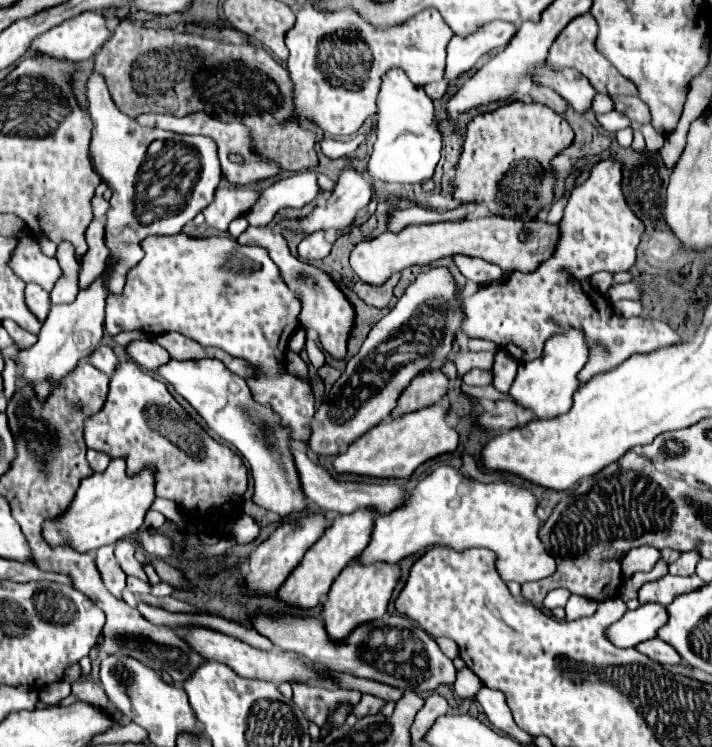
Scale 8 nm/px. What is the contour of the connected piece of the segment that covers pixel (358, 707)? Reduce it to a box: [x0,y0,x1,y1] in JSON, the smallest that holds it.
[352,694,386,718]

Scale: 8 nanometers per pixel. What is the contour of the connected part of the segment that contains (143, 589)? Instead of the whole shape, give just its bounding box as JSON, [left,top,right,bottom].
[126,576,150,596]

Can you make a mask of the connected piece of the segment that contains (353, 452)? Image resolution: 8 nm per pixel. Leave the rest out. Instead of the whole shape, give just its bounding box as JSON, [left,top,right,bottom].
[334,406,456,478]

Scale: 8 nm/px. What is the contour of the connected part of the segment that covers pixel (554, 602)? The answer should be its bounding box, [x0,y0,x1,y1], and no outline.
[544,588,571,610]

